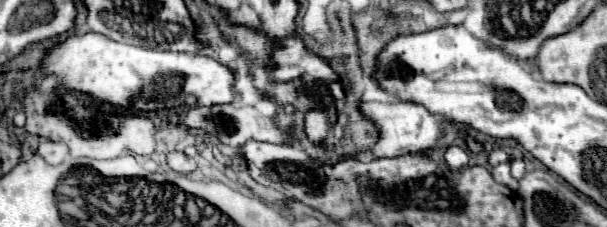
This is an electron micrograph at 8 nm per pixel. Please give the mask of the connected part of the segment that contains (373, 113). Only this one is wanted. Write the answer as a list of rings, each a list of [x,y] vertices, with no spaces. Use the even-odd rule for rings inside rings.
[[[360,102],[358,110],[362,116],[374,122],[378,128],[378,138],[372,148],[360,152],[360,154],[372,154],[376,158],[394,158],[402,154],[416,154],[424,152],[428,148],[436,146],[436,140],[442,136],[442,128],[438,124],[438,118],[434,118],[424,106],[420,104],[408,104],[408,102]]]

